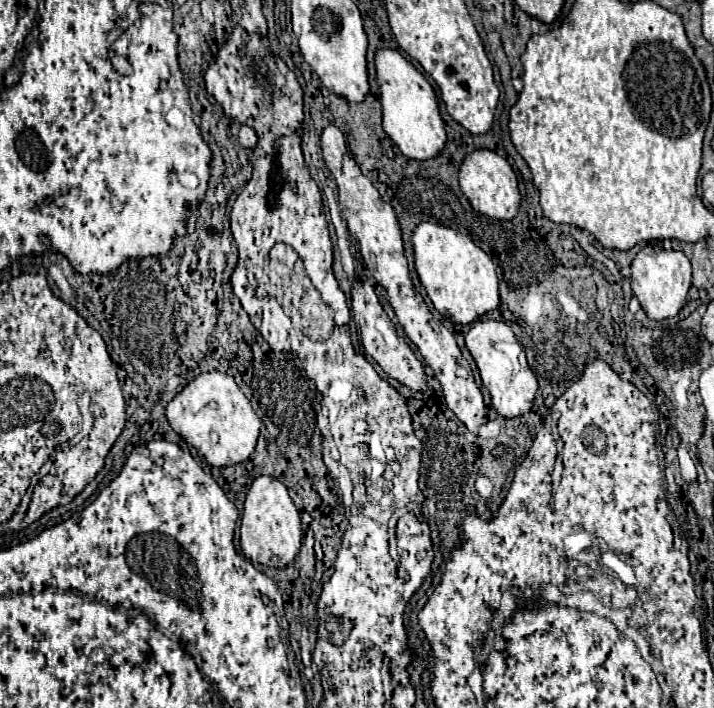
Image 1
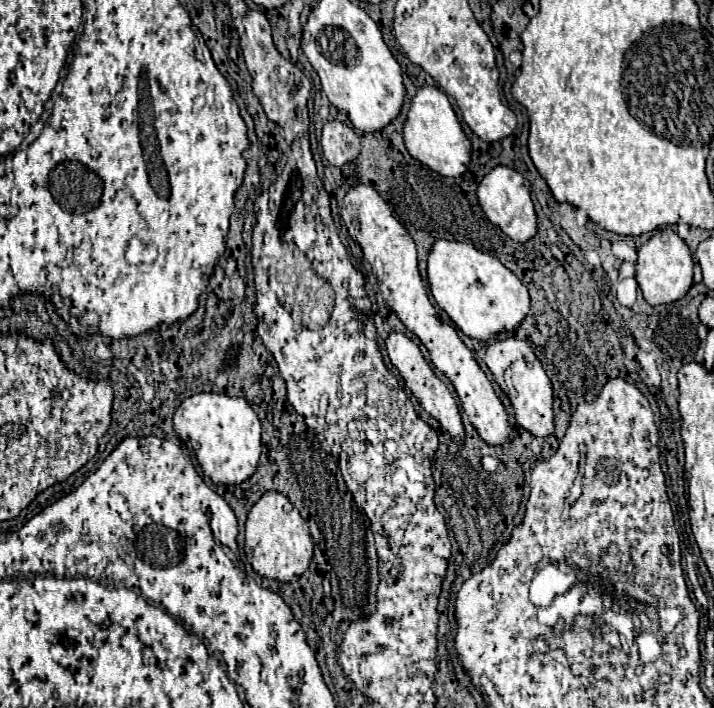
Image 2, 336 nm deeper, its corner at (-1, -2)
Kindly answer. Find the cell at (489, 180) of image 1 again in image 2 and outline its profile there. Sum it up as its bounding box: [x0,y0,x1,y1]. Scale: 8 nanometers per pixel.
[476,165,536,243]

